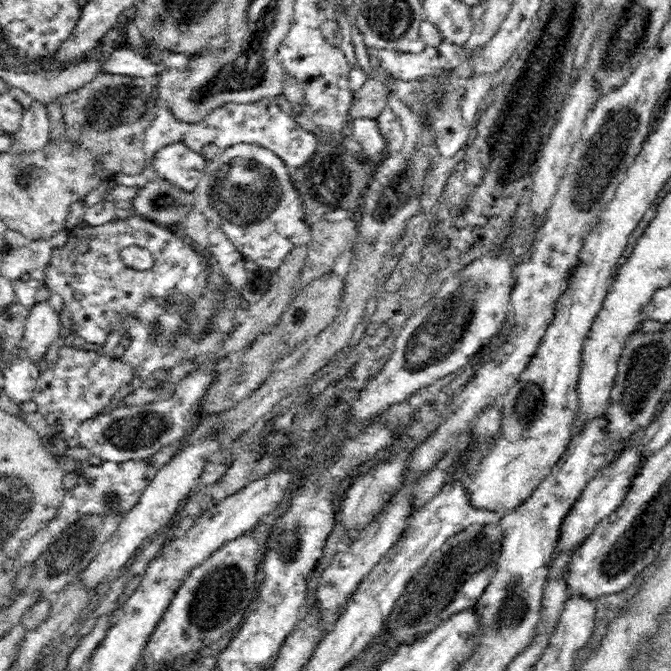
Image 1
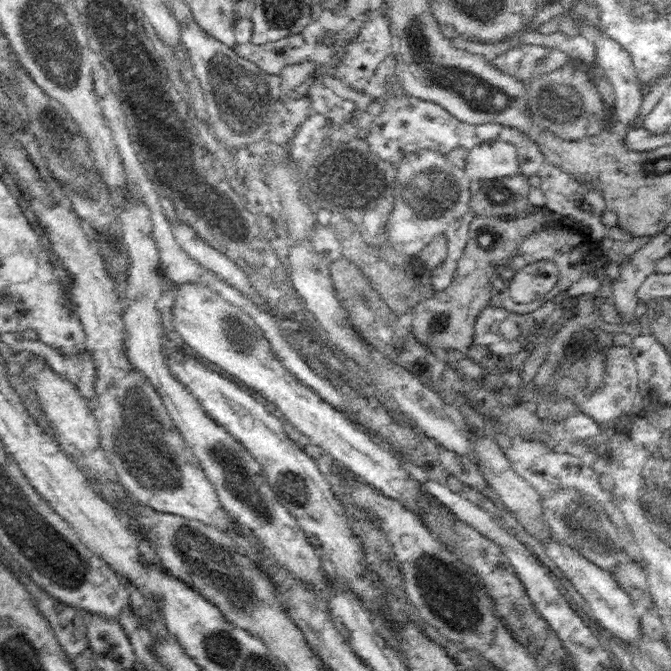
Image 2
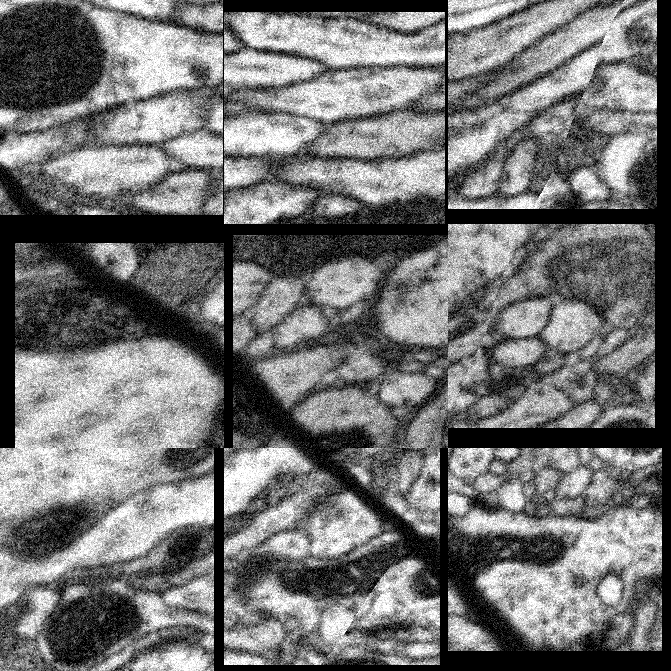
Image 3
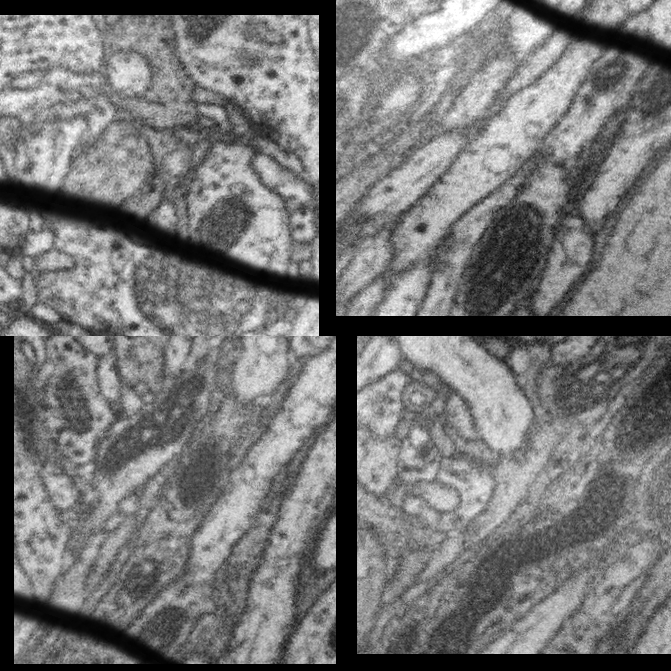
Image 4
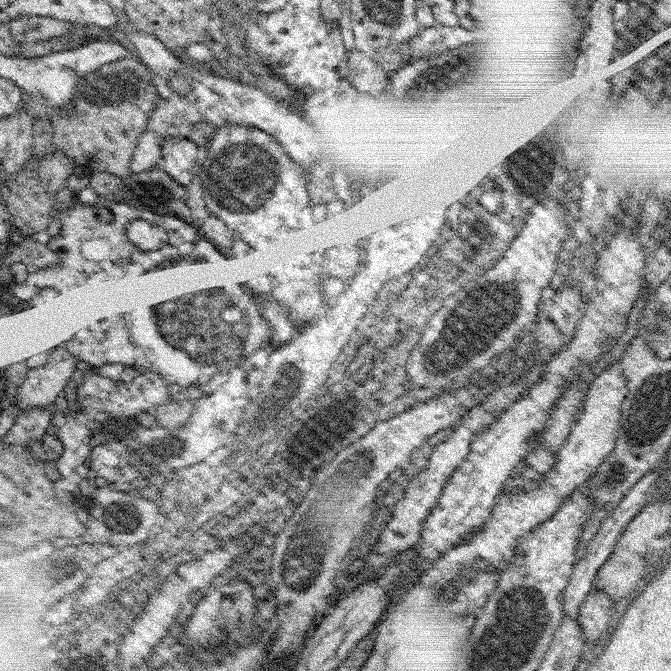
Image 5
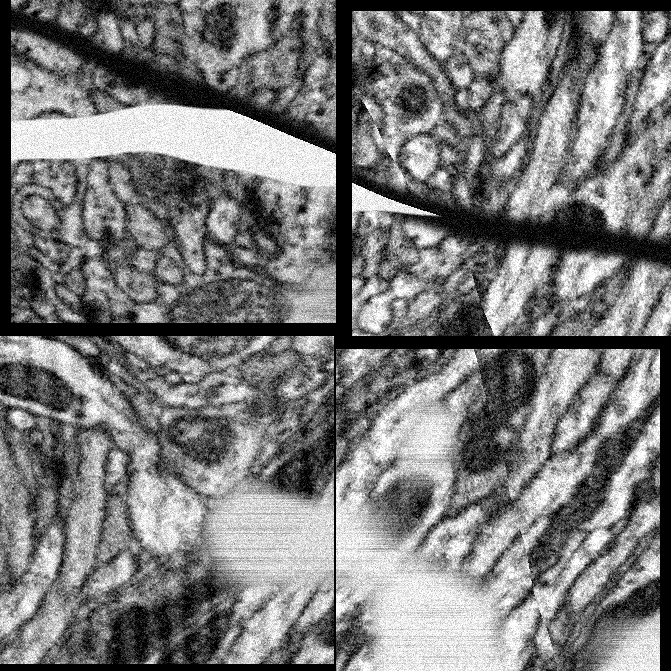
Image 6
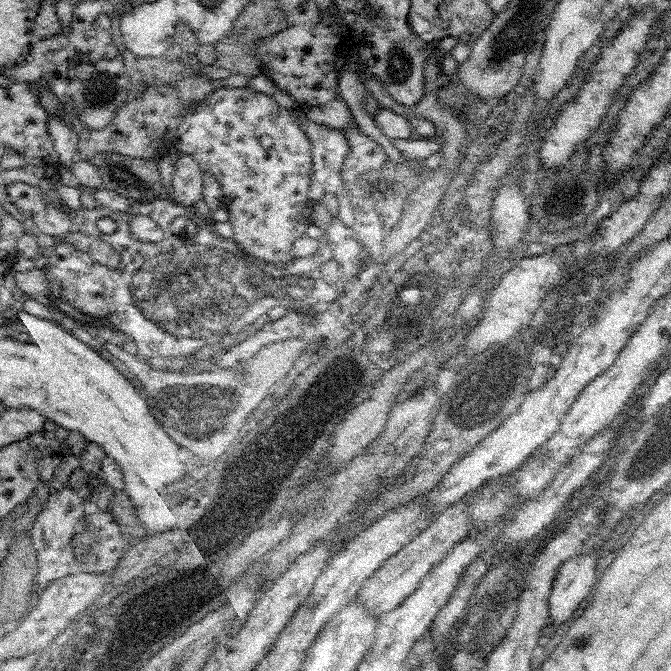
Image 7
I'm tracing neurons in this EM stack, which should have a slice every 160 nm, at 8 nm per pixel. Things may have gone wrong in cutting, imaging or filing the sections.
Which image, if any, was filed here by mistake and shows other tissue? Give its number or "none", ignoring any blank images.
3

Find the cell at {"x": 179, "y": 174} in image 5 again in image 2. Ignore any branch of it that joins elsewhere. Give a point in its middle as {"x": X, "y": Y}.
{"x": 496, "y": 159}

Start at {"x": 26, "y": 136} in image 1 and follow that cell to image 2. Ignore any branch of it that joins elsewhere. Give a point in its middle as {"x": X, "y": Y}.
{"x": 617, "y": 66}

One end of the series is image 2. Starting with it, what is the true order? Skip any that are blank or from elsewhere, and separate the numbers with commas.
2, 1, 5, 4, 7, 6

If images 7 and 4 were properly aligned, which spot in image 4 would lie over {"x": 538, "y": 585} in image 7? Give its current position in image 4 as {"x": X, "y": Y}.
{"x": 552, "y": 234}

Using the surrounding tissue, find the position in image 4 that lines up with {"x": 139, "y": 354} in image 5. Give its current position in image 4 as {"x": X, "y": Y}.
{"x": 123, "y": 321}

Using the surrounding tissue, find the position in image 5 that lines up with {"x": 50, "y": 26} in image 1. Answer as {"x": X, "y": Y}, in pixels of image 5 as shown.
{"x": 40, "y": 4}

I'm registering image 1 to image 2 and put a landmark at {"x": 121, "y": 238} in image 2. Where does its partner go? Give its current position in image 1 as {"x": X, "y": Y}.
{"x": 549, "y": 238}

